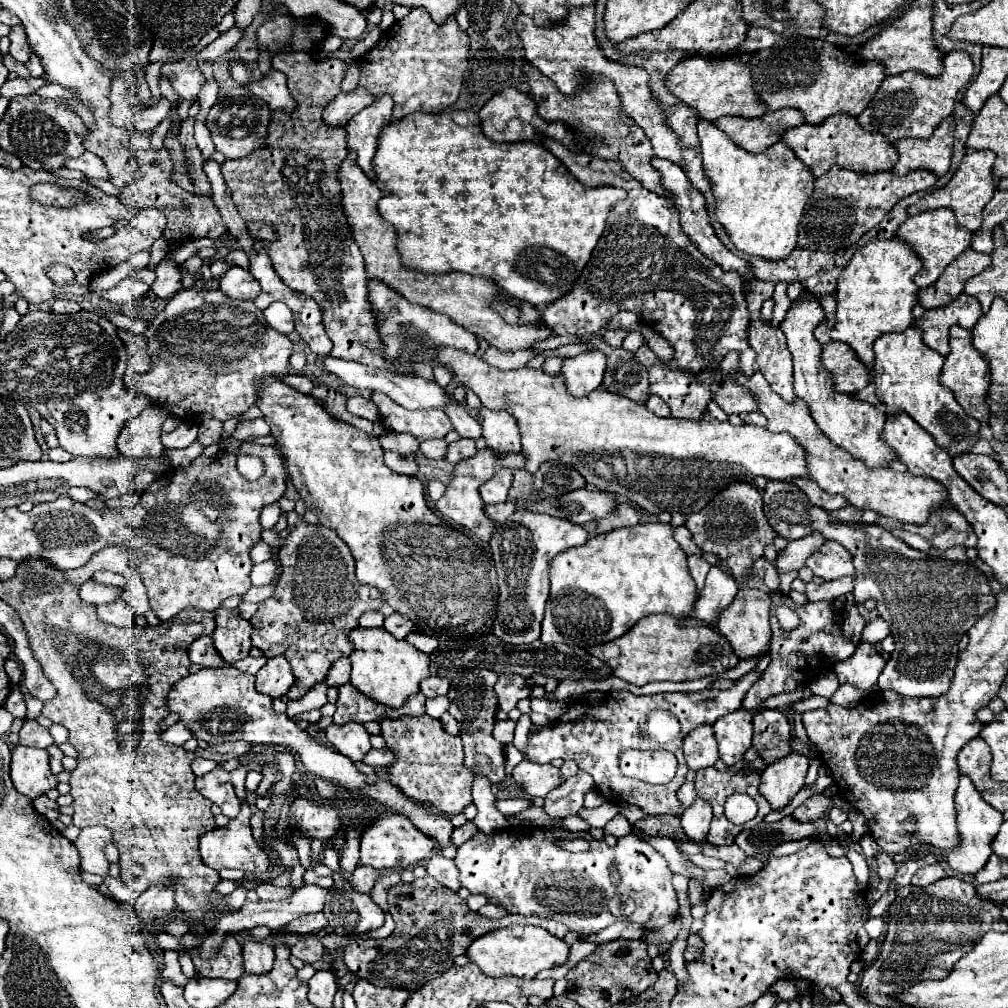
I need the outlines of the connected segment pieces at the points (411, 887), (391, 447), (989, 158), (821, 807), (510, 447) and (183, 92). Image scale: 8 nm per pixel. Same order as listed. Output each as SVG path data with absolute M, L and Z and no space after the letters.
M432 877L416 879L414 883L398 883L388 889L388 911L396 923L396 929L386 939L358 939L344 947L342 959L346 967L358 973L360 979L368 979L378 987L404 987L414 991L436 979L440 973L454 965L454 957L466 953L468 945L482 933L496 931L520 921L540 925L540 917L506 915L502 919L486 919L472 911L464 899L452 889L444 889Z
M386 431L384 435L380 435L380 445L386 449L386 451L398 451L402 455L416 455L418 453L418 441L416 437L412 435L404 435L404 433L392 433L392 431Z
M970 151L970 153L966 153L958 171L954 173L954 177L942 189L934 189L934 191L926 193L918 203L910 205L908 213L918 215L918 213L924 213L924 211L938 209L938 207L950 207L956 213L962 227L976 231L982 225L982 209L986 207L986 203L992 199L992 195L996 191L994 175L992 175L994 161L996 161L996 155L992 151Z
M812 795L808 797L794 813L792 817L796 821L818 821L822 815L826 815L832 807L842 807L842 809L848 809L850 805L840 799L840 797L824 797L824 795Z
M480 407L482 417L482 437L486 439L488 447L498 453L520 451L520 431L516 419L506 409L492 411L488 407Z
M184 59L180 63L164 63L160 69L162 75L166 75L180 95L180 99L196 101L202 85L204 85L204 75L198 69L196 59Z

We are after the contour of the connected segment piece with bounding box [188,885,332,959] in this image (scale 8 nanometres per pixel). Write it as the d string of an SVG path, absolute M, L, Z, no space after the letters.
M304 885L304 887L298 887L294 889L294 893L290 897L286 897L284 901L258 901L258 903L252 903L252 901L246 901L244 907L236 909L234 913L224 913L218 921L216 921L216 929L212 929L208 933L208 937L202 941L200 947L194 947L194 949L188 949L188 955L192 959L200 957L200 959L212 959L216 957L216 953L220 953L220 947L224 943L224 939L230 935L230 933L240 933L240 931L250 931L258 925L266 925L272 933L280 931L284 925L288 925L292 919L298 919L302 915L308 915L308 913L318 913L324 909L324 901L326 901L326 895L332 893L332 887L320 887L320 885Z

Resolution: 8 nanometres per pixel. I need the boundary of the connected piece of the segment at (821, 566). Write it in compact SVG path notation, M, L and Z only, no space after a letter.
M826 541L814 555L808 557L806 565L812 569L814 575L822 577L824 581L834 581L844 575L856 575L852 555L836 541Z

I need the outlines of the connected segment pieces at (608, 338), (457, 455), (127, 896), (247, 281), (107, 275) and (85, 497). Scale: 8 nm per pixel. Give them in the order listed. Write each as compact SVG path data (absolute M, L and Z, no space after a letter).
M622 329L606 331L606 333L604 333L604 341L606 341L610 347L620 347L620 345L622 345L622 339L624 339L626 335L628 335L628 333L622 331Z
M460 439L456 443L450 443L448 445L448 453L446 453L446 459L450 463L458 463L462 459L468 459L476 453L476 443L472 439Z
M106 877L106 879L104 879L104 883L106 883L106 887L110 889L110 893L112 893L112 897L114 897L116 901L124 901L124 903L134 905L134 903L136 903L136 899L140 897L140 893L132 891L130 887L126 887L126 885L124 885L120 879Z
M230 267L224 275L220 275L220 291L232 299L256 299L260 291L260 283L242 267Z
M122 263L118 267L112 267L112 269L106 269L98 275L94 275L90 279L90 289L92 291L98 291L98 289L112 289L120 279L124 279L128 275L128 265Z
M72 487L72 489L68 491L68 497L70 497L70 499L76 499L76 501L86 503L86 501L90 501L90 499L94 499L94 497L98 497L98 495L96 495L94 491L86 489L86 487Z

